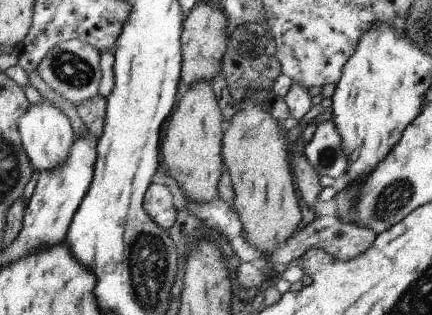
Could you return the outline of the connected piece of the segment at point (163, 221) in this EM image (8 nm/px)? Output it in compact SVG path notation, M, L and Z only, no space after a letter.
M152 184L143 201L143 208L148 216L164 231L169 231L177 218L178 211L174 208L171 192L170 188L162 184Z

